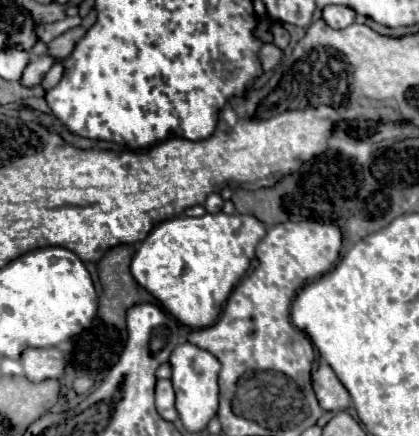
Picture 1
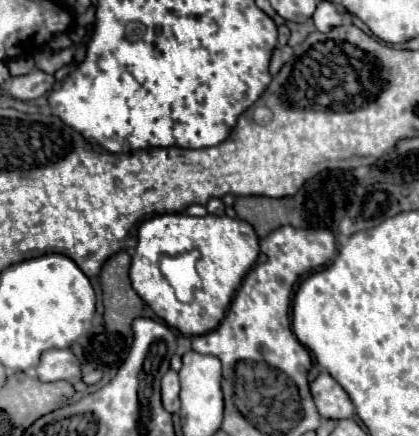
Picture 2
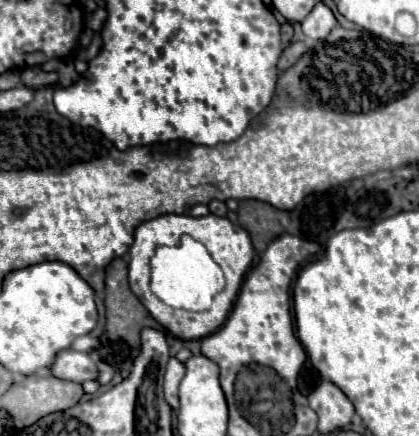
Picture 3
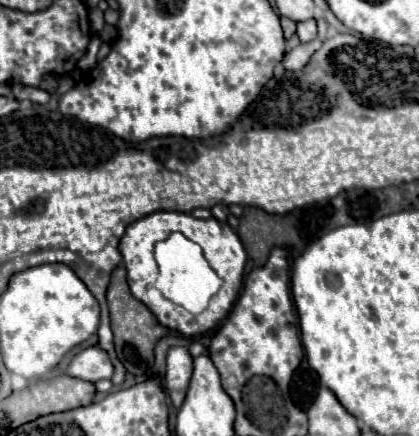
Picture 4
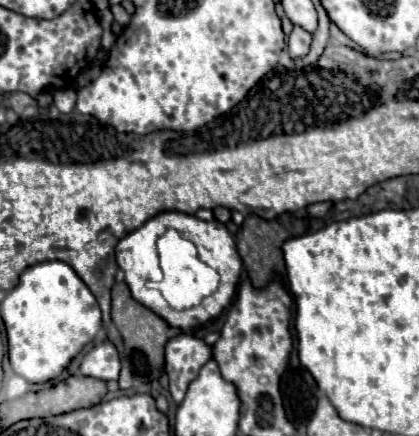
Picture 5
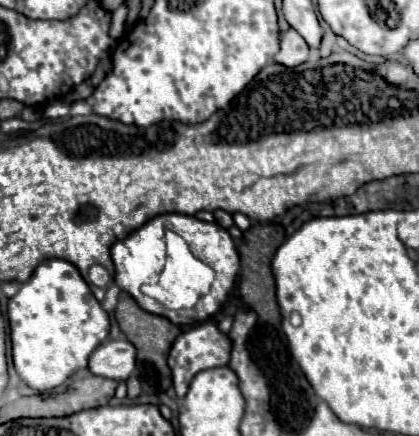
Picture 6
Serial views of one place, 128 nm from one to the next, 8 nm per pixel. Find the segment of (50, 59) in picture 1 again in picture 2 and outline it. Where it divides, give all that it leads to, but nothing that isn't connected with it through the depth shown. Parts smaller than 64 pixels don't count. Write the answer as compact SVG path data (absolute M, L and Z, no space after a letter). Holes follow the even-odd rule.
M32 70L30 74L14 76L8 82L8 92L16 100L34 100L34 98L40 98L42 94L46 94L54 86L54 82L56 82L54 76L40 72L40 70Z

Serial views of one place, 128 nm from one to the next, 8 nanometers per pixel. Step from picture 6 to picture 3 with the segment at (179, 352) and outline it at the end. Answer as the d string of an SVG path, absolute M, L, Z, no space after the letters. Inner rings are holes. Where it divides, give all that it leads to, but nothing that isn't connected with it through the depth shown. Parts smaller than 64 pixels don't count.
M170 358L166 374L164 374L164 396L170 408L178 410L178 384L184 376L184 364L178 362L176 358Z

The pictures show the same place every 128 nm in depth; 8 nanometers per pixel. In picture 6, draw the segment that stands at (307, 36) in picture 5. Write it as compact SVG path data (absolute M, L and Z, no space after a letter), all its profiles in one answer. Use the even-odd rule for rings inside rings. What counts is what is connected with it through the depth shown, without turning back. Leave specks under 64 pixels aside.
M290 28L288 32L282 34L280 52L276 54L276 62L284 64L284 66L298 66L298 64L306 62L308 56L310 56L308 44L304 44L304 38L294 28Z

